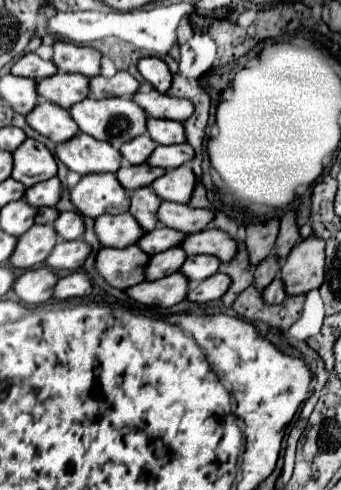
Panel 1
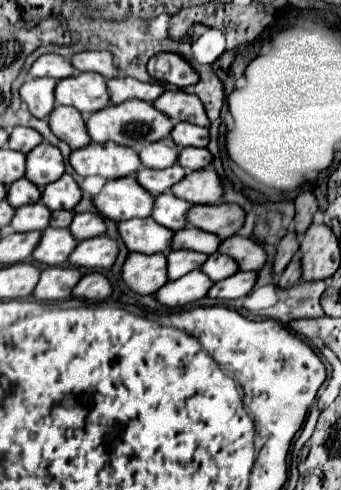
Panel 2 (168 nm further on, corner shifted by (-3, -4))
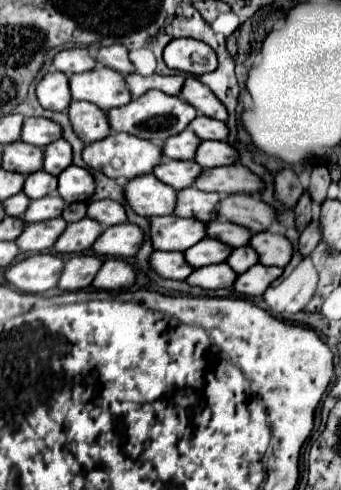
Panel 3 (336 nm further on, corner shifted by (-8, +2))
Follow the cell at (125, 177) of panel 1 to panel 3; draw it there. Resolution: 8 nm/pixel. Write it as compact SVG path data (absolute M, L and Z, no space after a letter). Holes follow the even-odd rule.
M166 160L162 166L156 166L154 176L174 190L184 190L194 184L194 180L200 176L202 166L192 160Z

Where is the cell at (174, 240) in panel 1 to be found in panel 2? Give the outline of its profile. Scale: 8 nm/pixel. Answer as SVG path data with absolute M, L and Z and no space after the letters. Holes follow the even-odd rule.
M181 228L171 238L171 250L193 250L203 254L215 254L219 246L219 238L211 236L199 228Z

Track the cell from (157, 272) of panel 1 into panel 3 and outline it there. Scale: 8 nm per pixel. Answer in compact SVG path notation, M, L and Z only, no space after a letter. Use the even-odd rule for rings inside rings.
M204 238L196 246L188 248L184 252L184 256L188 258L188 264L192 264L194 268L202 268L202 266L226 262L230 252L232 252L232 248L224 246L224 242L218 242L214 238Z

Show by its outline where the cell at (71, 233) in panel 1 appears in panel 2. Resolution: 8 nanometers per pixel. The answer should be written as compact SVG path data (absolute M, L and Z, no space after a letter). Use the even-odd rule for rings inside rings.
M85 212L85 214L75 214L73 222L69 226L71 234L75 236L75 240L87 240L87 238L95 238L95 236L103 236L105 234L105 224L103 218L97 212Z

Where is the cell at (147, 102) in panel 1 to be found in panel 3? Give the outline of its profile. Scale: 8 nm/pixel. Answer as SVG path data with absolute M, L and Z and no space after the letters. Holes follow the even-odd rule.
M194 76L186 78L184 90L180 92L180 96L188 104L192 104L198 112L202 112L202 114L206 114L210 118L216 118L216 120L228 120L228 110L224 108L224 104L198 78L194 78Z

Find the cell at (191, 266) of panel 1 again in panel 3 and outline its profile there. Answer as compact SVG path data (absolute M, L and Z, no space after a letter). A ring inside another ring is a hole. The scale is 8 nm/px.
M242 246L242 248L234 248L234 252L228 258L228 264L232 266L232 270L236 270L238 274L242 274L244 270L248 270L250 266L258 264L258 252L252 246Z

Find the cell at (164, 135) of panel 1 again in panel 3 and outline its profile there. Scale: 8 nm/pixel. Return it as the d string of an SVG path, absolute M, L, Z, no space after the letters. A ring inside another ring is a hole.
M196 116L190 122L190 128L196 132L200 140L226 140L228 138L228 124L208 118L208 116Z

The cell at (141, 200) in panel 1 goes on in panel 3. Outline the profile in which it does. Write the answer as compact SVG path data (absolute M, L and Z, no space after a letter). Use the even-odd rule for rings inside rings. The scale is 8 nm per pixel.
M194 186L178 192L178 204L174 214L184 218L198 218L202 222L210 222L218 218L218 202L220 194L208 194Z

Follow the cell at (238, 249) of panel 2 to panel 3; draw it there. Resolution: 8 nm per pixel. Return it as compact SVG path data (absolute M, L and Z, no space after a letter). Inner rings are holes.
M260 232L252 236L250 246L260 254L260 264L264 266L284 268L294 254L292 242L284 234L274 234L274 232Z

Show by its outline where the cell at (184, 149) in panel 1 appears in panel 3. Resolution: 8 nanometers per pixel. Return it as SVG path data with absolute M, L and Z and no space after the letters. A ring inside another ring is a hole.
M202 142L196 152L196 162L202 168L230 166L238 160L238 150L228 142Z

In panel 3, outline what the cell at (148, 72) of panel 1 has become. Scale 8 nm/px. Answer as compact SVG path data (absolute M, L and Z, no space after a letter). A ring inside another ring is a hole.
M192 38L172 40L164 48L164 62L172 70L192 74L192 76L202 76L218 68L216 52L208 44Z

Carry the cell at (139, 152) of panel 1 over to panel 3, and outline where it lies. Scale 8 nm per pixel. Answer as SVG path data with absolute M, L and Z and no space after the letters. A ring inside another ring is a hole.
M188 128L184 130L184 134L168 138L168 142L164 144L164 156L170 160L194 160L200 142L202 140Z

